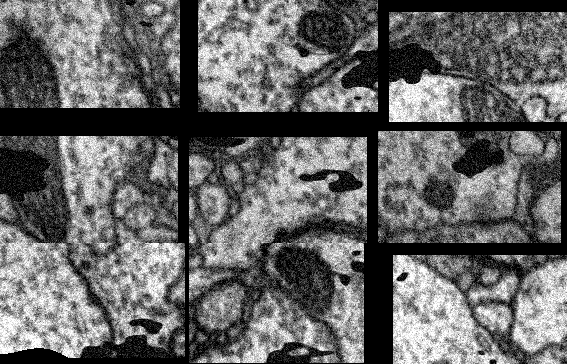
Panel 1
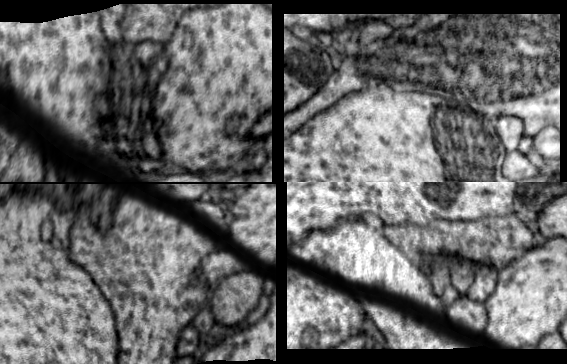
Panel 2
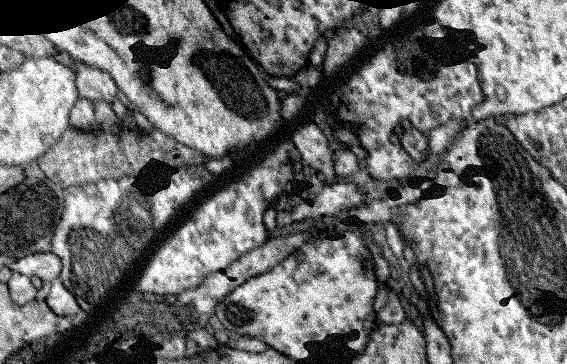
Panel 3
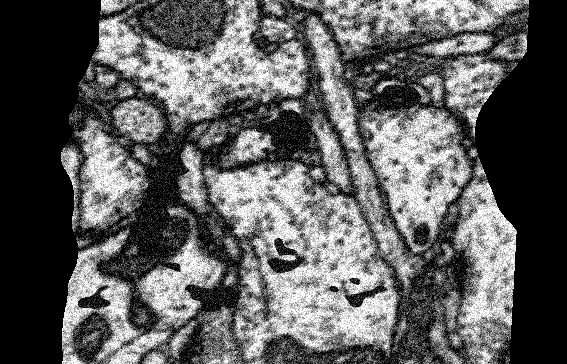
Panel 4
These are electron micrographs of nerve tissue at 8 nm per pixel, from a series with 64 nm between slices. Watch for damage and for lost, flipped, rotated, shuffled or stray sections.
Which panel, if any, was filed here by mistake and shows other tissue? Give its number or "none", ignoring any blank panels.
none

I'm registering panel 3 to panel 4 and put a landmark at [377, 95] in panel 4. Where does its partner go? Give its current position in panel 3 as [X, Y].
[371, 256]

